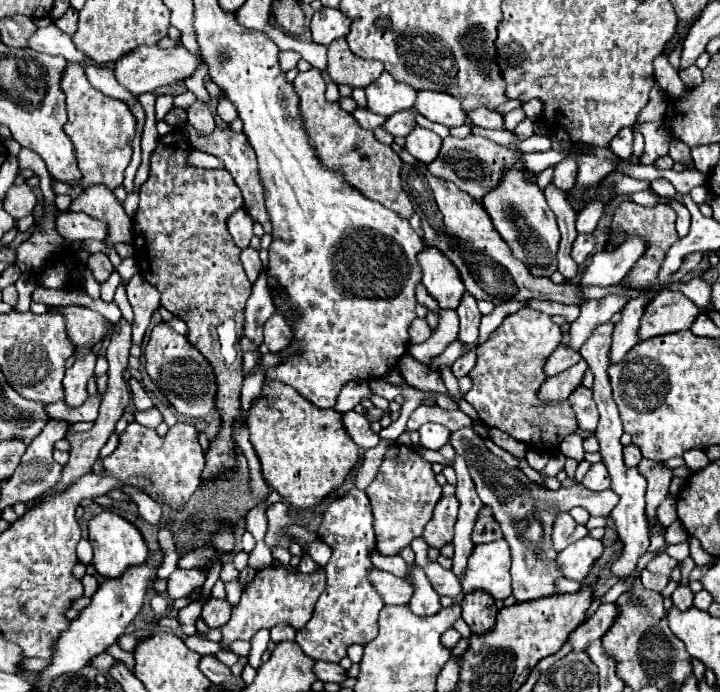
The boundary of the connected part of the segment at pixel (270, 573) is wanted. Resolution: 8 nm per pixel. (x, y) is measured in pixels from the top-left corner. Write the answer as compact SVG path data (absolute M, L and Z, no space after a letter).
M268 566L260 570L254 582L244 590L240 604L232 608L232 618L226 626L220 628L222 644L230 644L234 640L250 640L262 628L274 628L280 622L292 624L296 630L302 628L310 618L318 596L324 592L326 576L320 568L314 574L290 574L286 568Z

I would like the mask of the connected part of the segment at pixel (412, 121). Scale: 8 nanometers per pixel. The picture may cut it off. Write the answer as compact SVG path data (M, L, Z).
M412 108L392 114L392 116L386 120L386 124L384 124L384 128L386 128L392 136L408 136L414 126L416 126L416 112L414 112Z

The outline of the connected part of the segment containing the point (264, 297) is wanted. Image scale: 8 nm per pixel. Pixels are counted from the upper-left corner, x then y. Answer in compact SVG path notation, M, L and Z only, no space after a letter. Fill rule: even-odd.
M264 272L252 286L252 294L246 302L246 324L244 324L244 336L248 336L254 344L262 344L262 326L264 322L274 314L274 304L266 286Z

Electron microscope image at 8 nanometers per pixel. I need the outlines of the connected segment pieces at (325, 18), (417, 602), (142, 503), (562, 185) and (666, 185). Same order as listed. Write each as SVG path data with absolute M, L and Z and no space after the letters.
M322 6L310 22L310 32L312 40L316 44L328 46L336 38L344 38L350 32L350 18L342 14L338 8L328 8Z
M412 564L412 588L414 588L414 594L408 602L408 606L416 616L434 616L440 612L440 608L442 608L440 596L430 586L430 580L424 574L424 570L416 564Z
M122 488L122 492L130 494L132 502L138 504L138 514L150 522L150 524L160 524L164 522L164 516L162 516L162 506L156 504L150 496L144 496L144 492L132 492L132 488Z
M562 160L554 168L552 184L560 190L570 190L576 184L576 160Z
M660 178L660 180L654 180L652 182L652 190L656 192L656 194L660 194L660 196L676 196L676 190L674 190L674 186L670 186L670 182L668 180L664 180L664 178Z

